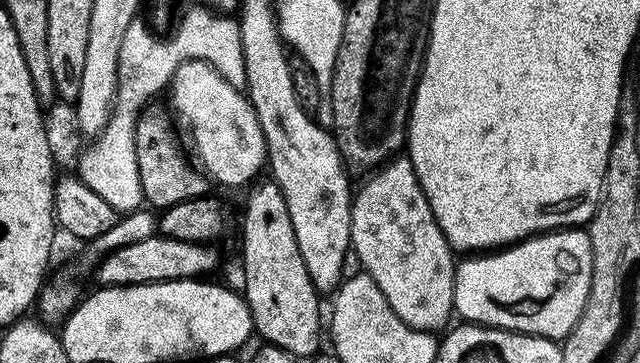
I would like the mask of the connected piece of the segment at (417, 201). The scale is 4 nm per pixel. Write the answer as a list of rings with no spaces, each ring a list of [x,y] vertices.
[[[397,156],[374,171],[352,199],[350,247],[359,256],[362,271],[383,291],[388,305],[412,329],[437,332],[449,323],[454,313],[454,274],[456,259],[453,249],[435,222],[434,212],[407,156]]]

